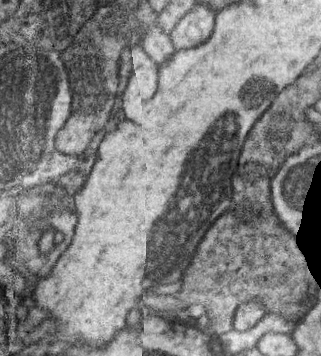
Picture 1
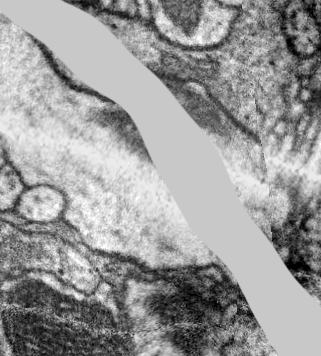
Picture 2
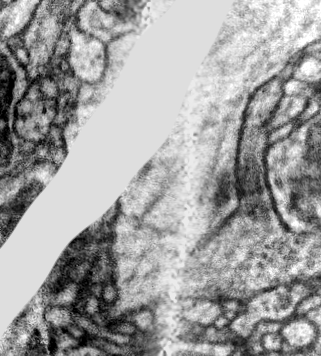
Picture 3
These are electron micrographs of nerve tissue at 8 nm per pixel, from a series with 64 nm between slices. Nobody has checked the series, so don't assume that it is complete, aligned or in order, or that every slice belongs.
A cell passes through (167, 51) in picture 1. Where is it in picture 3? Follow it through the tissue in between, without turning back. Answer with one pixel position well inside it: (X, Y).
(90, 19)

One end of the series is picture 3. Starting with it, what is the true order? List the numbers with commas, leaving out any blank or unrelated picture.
3, 2, 1

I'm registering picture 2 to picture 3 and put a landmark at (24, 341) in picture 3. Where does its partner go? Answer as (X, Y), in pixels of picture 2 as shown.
(250, 329)

